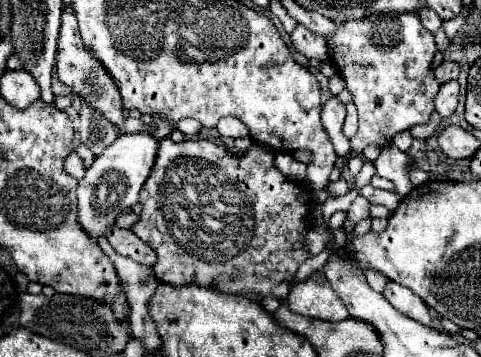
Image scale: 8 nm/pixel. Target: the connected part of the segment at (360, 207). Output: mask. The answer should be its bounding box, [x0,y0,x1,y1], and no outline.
[347,195,371,223]

